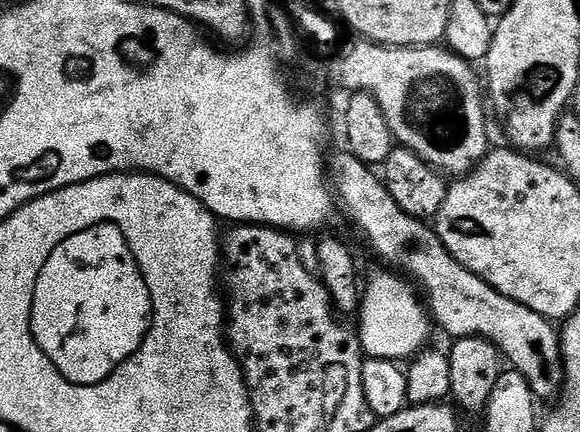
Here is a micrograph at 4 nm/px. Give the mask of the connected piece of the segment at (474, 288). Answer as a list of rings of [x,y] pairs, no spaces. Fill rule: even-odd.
[[[342,149],[329,159],[329,183],[333,188],[334,198],[337,200],[338,210],[347,214],[347,219],[363,234],[363,239],[375,250],[375,255],[384,263],[384,268],[395,273],[402,273],[418,290],[425,300],[425,306],[436,328],[443,327],[452,340],[456,339],[487,339],[499,350],[500,356],[517,372],[525,381],[529,381],[531,391],[536,400],[554,400],[560,394],[563,385],[563,360],[559,349],[560,332],[552,320],[546,319],[541,313],[533,313],[525,305],[497,293],[481,277],[477,277],[465,265],[461,265],[451,254],[449,249],[439,239],[434,226],[428,225],[422,219],[409,217],[389,197],[389,189],[383,184],[382,178],[375,175],[368,164],[362,163],[350,150]]]

